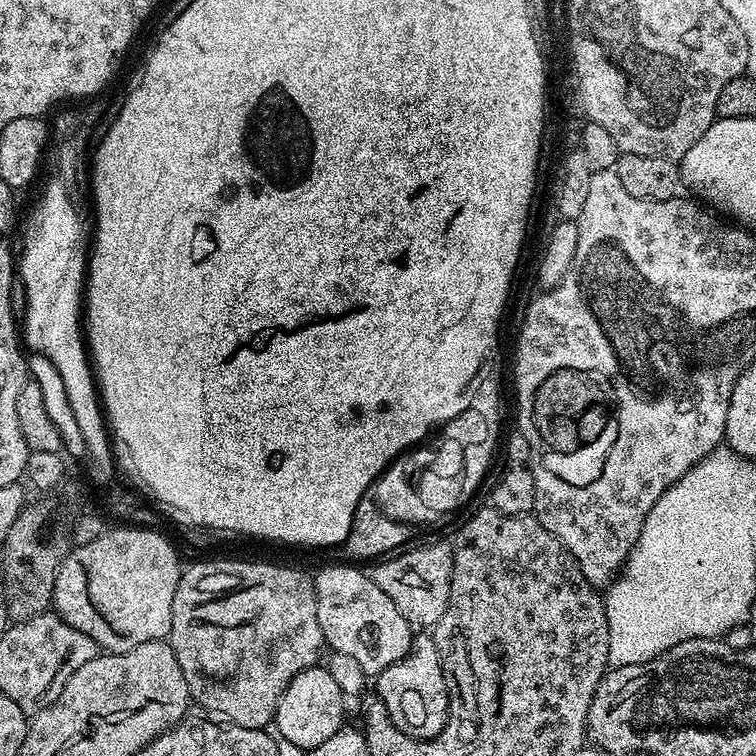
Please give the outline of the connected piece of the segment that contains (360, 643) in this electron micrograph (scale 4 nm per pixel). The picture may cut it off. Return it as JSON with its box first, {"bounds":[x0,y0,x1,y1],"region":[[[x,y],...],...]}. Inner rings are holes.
{"bounds":[315,564,414,678],"region":[[[332,564],[329,568],[322,569],[320,573],[315,573],[318,626],[322,626],[325,645],[332,652],[350,654],[359,663],[364,673],[375,678],[382,670],[386,670],[386,666],[398,662],[412,651],[414,628],[398,610],[398,606],[394,606],[394,602],[390,602],[389,596],[382,591],[382,586],[378,586],[372,581],[372,577],[367,571],[363,572],[360,569],[363,567],[348,564]]]}

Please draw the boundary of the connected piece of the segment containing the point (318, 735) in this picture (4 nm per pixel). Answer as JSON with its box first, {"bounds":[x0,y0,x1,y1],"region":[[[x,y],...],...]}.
{"bounds":[274,667,345,750],"region":[[[327,667],[307,668],[294,677],[290,686],[286,686],[276,707],[274,728],[280,731],[279,739],[294,742],[294,746],[299,748],[307,750],[322,746],[322,742],[334,738],[334,734],[338,734],[338,730],[345,727],[344,703],[344,692],[334,682]]]}

